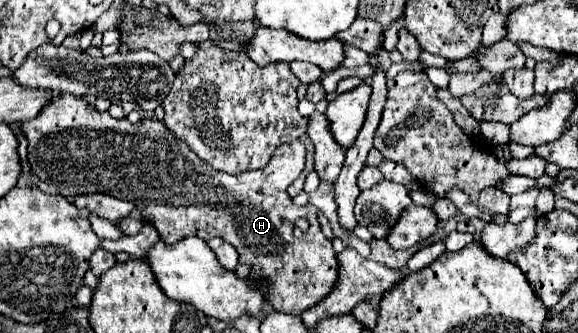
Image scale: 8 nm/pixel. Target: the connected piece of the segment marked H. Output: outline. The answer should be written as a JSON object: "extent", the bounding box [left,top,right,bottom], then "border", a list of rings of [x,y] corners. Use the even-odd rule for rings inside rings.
{"extent":[23,94,339,314],"border":[[[73,94],[59,96],[35,120],[23,122],[23,132],[29,140],[29,166],[33,174],[39,176],[43,190],[65,198],[93,192],[127,198],[135,204],[143,218],[157,228],[161,240],[167,244],[175,244],[187,236],[199,236],[206,242],[215,236],[227,240],[237,248],[239,262],[253,266],[253,276],[269,278],[271,286],[267,302],[277,312],[301,314],[307,308],[313,308],[319,300],[323,300],[323,296],[327,296],[327,292],[331,292],[331,288],[335,288],[335,280],[339,280],[337,252],[323,236],[315,218],[315,208],[311,208],[311,204],[295,206],[287,194],[287,186],[305,168],[305,148],[301,142],[281,144],[263,170],[225,174],[207,166],[185,142],[177,140],[161,120],[143,118],[137,124],[131,124],[127,118],[117,120],[109,112],[99,112],[95,106]],[[299,218],[309,220],[309,230],[303,238],[293,236],[293,228]]]}

